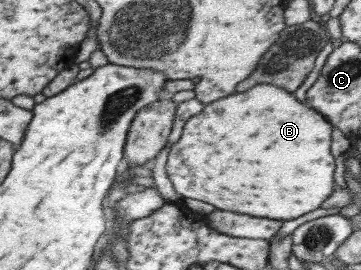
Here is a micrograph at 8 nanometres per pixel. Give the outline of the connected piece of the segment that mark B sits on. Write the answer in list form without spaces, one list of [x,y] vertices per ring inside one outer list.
[[[257,84],[247,92],[205,104],[197,116],[185,122],[182,130],[181,138],[170,146],[165,160],[165,174],[179,199],[195,198],[217,210],[247,212],[249,216],[283,222],[319,208],[335,188],[335,160],[329,152],[332,126],[321,114],[277,86]]]

